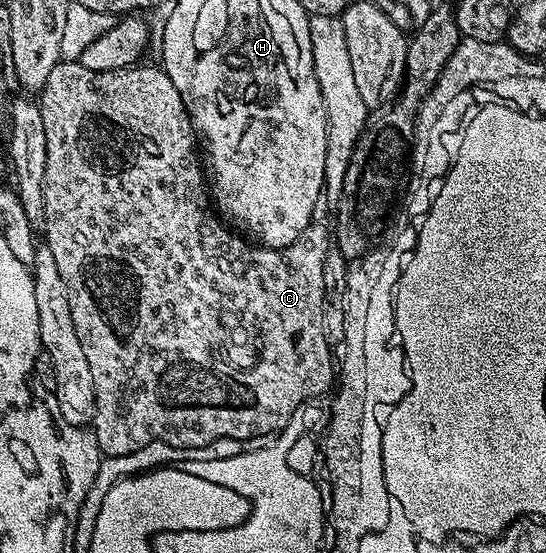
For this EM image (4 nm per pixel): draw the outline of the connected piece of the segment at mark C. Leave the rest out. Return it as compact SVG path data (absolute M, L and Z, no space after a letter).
M60 60L40 88L42 137L46 140L42 184L42 221L46 225L44 243L55 256L60 279L64 279L68 287L72 327L76 327L80 347L84 347L88 367L92 370L92 387L96 399L92 428L96 443L108 457L128 455L141 445L153 441L168 443L172 447L204 447L225 437L250 443L253 437L266 437L269 433L284 428L305 401L310 401L313 397L325 398L336 381L336 361L332 356L332 346L326 341L325 323L319 314L324 293L322 286L325 257L332 249L325 224L311 223L300 235L300 239L283 249L245 245L236 234L229 233L212 212L208 177L200 160L200 141L184 107L180 91L176 91L165 69L157 64L146 64L139 63L129 69L116 71L92 71L84 67L81 60Z

